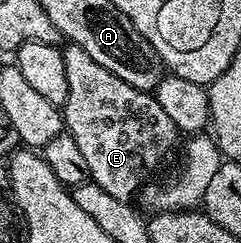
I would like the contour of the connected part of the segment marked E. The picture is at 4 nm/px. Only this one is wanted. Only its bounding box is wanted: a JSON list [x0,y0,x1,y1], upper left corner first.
[62,44,178,202]

